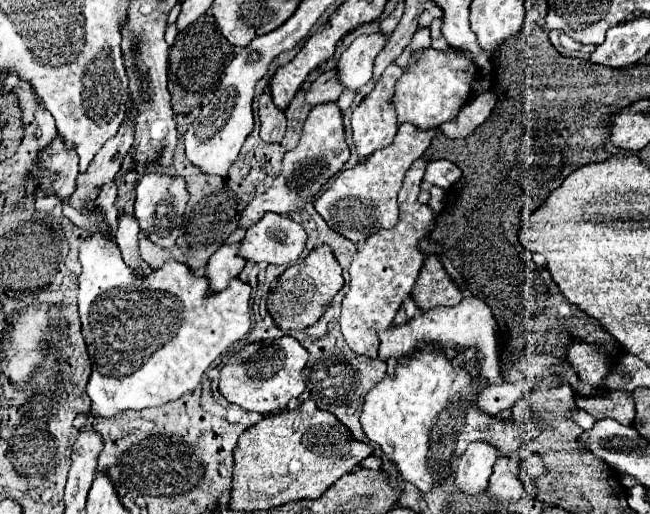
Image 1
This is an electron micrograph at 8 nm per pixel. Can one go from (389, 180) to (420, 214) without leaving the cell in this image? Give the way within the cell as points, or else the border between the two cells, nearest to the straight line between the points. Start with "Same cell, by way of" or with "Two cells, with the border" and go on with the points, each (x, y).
Two cells, with the border (367, 237), (379, 229), (390, 229), (396, 226), (398, 223), (398, 194), (404, 181), (405, 173), (417, 159), (422, 158)

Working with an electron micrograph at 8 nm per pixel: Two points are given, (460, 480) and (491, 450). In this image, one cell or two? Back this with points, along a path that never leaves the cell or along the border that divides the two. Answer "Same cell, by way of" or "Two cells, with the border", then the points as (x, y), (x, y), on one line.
Same cell, by way of (464, 480)

